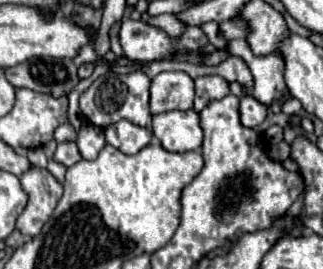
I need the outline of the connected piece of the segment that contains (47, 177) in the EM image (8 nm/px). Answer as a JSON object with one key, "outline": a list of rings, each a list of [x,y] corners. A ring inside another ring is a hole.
{"outline":[[[30,168],[20,176],[20,182],[28,194],[28,204],[18,216],[16,228],[22,236],[38,236],[62,198],[62,184],[46,168]]]}

